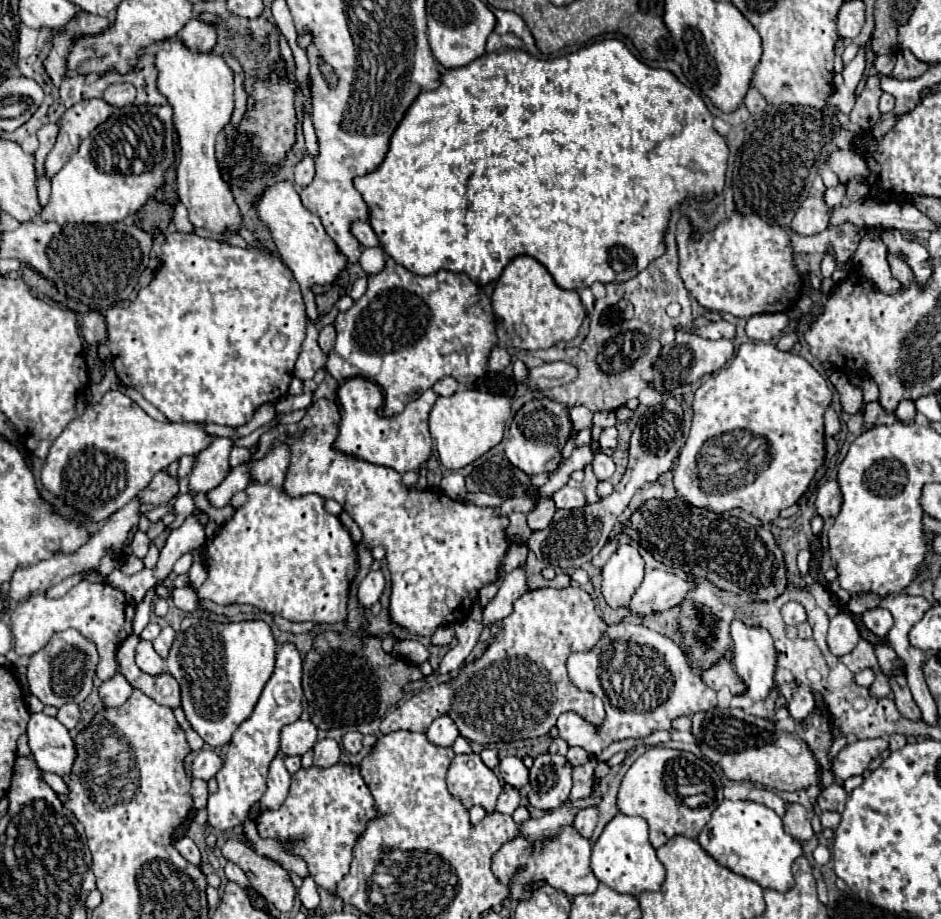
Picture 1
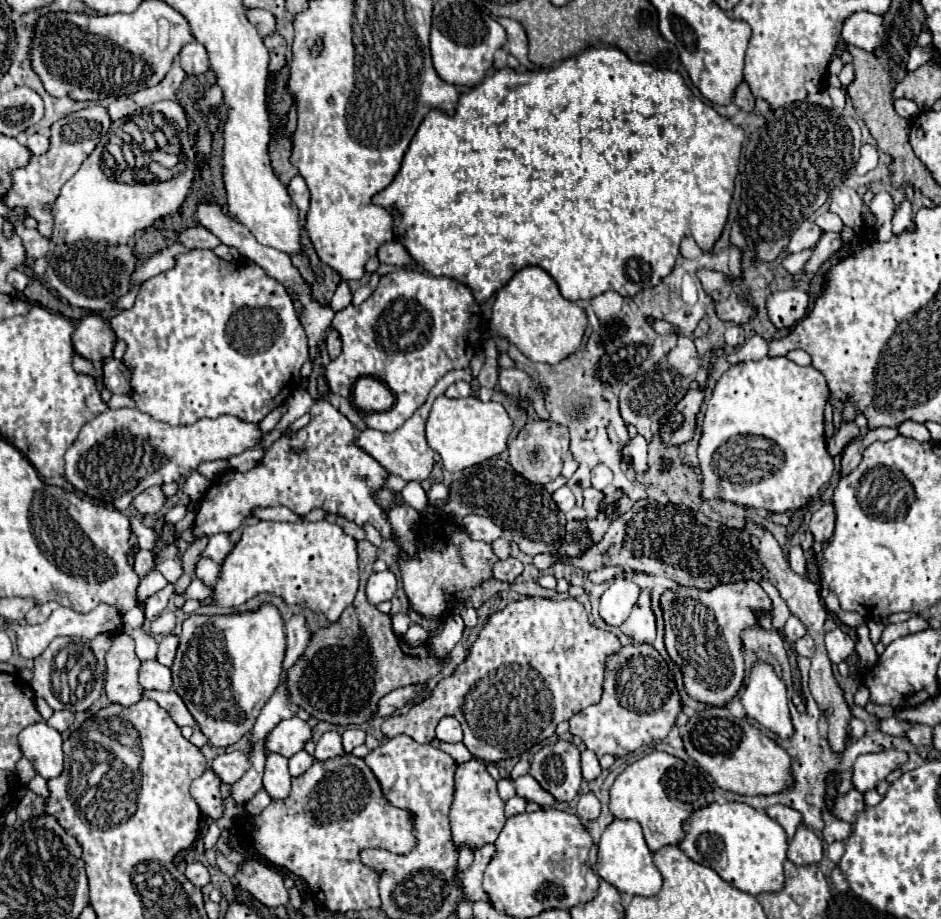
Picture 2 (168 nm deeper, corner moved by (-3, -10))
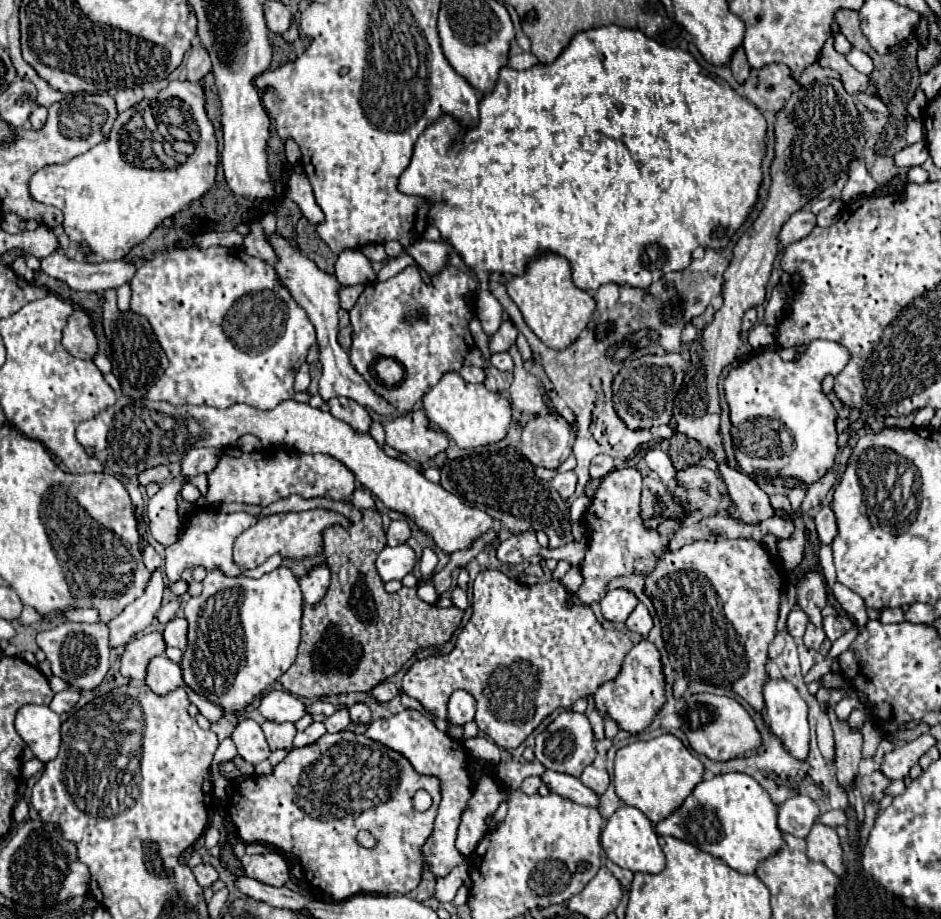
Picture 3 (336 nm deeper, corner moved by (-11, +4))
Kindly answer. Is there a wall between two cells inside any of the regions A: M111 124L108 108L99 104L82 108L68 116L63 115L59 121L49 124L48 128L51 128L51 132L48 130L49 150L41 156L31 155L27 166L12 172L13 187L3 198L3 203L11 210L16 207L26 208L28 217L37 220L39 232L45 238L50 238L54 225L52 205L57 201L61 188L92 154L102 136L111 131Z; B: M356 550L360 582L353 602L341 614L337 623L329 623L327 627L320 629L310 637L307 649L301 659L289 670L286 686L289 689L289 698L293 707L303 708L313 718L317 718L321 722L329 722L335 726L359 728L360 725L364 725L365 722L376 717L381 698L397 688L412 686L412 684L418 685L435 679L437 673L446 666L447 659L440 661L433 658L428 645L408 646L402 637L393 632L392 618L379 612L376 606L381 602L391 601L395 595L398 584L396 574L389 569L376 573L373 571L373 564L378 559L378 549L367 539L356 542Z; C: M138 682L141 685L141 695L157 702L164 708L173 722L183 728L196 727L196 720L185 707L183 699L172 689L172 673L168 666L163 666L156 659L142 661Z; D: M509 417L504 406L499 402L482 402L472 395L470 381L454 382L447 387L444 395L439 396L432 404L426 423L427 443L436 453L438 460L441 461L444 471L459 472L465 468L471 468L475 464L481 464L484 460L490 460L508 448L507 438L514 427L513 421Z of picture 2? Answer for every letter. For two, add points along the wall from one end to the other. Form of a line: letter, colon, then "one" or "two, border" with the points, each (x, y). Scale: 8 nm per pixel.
A: one
B: two, border (373, 571), (365, 582), (365, 597), (375, 607)
C: two, border (142, 689), (160, 691), (172, 689)
D: two, border (444, 395), (452, 398), (471, 395)

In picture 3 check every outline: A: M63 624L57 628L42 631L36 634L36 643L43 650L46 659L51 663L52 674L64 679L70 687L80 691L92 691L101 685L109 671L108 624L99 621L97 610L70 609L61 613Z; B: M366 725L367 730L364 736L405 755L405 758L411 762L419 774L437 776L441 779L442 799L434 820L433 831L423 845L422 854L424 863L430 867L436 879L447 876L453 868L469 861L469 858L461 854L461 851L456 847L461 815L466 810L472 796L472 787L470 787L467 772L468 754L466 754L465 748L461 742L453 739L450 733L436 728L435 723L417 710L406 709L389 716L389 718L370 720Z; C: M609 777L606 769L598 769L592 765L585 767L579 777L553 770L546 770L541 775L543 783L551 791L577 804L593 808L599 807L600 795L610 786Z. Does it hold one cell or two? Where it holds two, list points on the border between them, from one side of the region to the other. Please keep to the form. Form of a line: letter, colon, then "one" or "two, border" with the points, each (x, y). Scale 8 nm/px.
A: two, border (63, 620), (77, 622), (98, 621)
B: one
C: two, border (577, 777), (589, 787), (600, 794)

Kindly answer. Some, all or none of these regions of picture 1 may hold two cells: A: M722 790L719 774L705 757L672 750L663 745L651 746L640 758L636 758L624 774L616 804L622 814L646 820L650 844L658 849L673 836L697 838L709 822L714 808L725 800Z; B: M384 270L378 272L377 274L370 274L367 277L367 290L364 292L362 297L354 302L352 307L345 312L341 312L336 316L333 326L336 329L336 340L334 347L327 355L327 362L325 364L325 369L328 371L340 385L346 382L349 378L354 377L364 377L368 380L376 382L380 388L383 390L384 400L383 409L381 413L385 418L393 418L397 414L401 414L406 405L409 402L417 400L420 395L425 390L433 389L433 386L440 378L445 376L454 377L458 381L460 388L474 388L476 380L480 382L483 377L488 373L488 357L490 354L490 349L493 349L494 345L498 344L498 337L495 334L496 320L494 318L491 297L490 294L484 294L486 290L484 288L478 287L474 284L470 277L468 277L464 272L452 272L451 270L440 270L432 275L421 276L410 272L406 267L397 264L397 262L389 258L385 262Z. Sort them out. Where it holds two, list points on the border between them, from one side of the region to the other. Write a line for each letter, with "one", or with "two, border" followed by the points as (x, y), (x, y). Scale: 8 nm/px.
A: one
B: one

